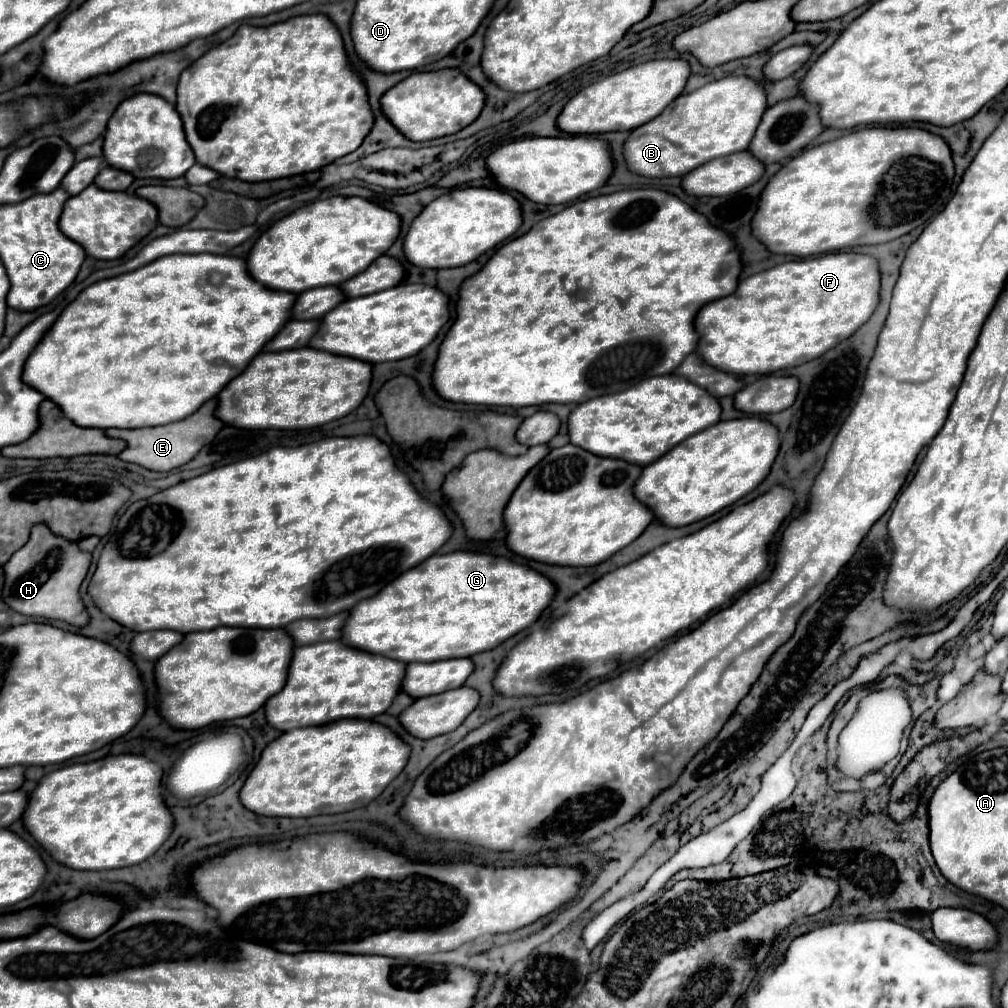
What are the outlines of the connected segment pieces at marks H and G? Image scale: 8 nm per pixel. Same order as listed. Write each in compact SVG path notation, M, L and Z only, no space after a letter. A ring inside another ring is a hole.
M38 523L32 527L30 541L20 551L16 551L4 565L4 603L10 609L28 617L56 619L68 625L84 627L90 617L78 597L78 587L86 577L88 567L90 555L80 551L78 543L56 537L44 523Z
M468 551L432 555L414 569L398 575L386 585L386 589L382 589L382 593L354 605L342 627L342 641L346 645L354 645L354 649L384 655L402 663L432 663L440 659L470 657L474 653L494 649L508 637L530 627L548 607L554 593L556 587L550 579L506 557Z

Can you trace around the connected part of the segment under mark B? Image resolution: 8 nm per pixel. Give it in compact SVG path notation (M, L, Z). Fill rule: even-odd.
M748 77L712 81L692 93L676 97L658 117L630 131L624 161L630 173L642 177L680 177L706 161L744 151L766 111L766 93Z

